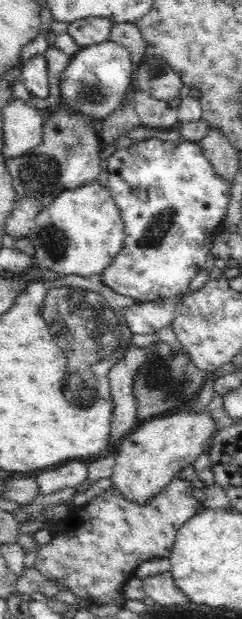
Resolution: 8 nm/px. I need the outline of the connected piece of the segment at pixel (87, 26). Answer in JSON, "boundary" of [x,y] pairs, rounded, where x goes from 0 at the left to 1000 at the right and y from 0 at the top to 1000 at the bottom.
{"boundary":[[[376,26],[289,37],[281,55],[331,78],[368,76],[455,66],[467,42],[446,31]]]}

